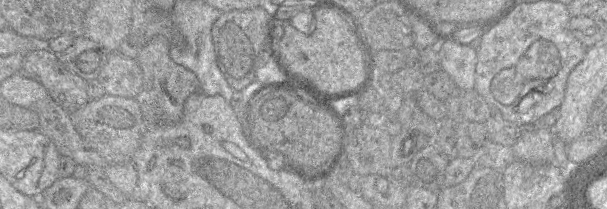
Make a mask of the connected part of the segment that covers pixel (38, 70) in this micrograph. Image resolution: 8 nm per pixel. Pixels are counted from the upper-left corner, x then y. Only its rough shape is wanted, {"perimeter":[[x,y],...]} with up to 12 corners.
{"perimeter":[[50,50],[27,53],[19,73],[69,113],[90,100],[87,81]]}

